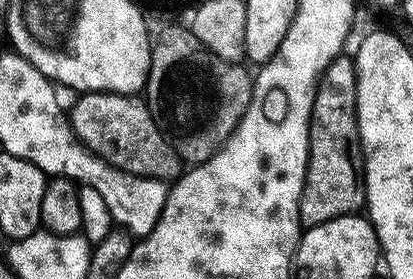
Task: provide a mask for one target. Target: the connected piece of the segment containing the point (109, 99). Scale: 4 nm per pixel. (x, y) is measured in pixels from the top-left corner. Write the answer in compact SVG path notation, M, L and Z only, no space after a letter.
M85 92L73 106L69 118L73 121L76 141L115 168L128 174L154 178L169 184L181 177L183 163L177 149L165 137L160 125L140 97L127 94Z

